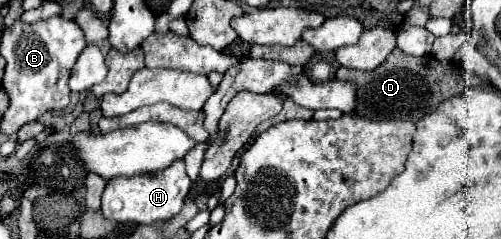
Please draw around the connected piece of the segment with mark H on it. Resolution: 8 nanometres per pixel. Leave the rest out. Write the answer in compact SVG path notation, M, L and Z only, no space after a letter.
M178 159L170 167L134 177L114 177L102 193L102 215L116 223L156 223L172 219L188 195L188 175L184 161Z

